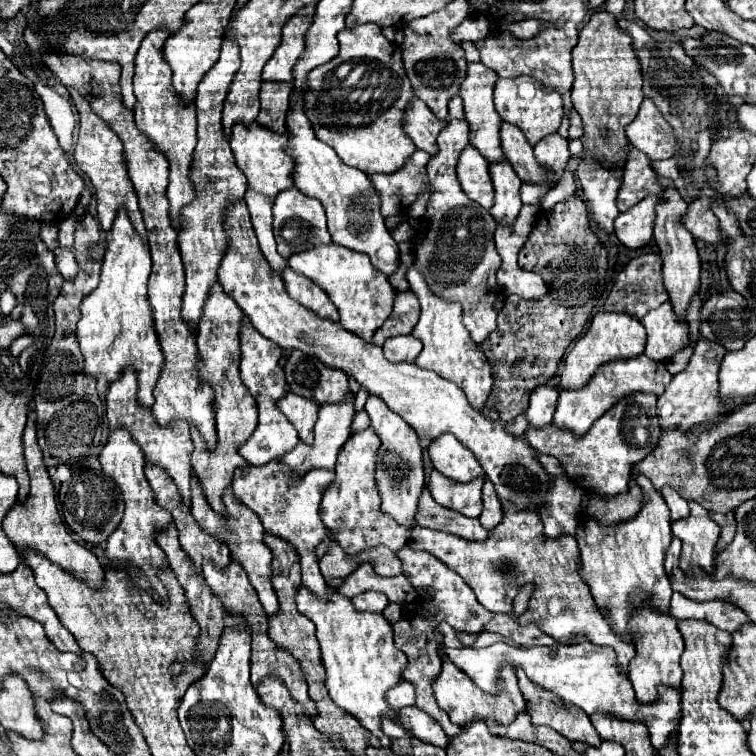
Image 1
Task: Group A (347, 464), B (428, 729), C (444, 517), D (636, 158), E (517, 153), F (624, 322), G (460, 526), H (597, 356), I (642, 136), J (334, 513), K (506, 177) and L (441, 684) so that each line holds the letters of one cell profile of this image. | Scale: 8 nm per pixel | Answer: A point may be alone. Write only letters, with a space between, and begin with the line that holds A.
A J
B
C G
D
E
F H
I
K
L

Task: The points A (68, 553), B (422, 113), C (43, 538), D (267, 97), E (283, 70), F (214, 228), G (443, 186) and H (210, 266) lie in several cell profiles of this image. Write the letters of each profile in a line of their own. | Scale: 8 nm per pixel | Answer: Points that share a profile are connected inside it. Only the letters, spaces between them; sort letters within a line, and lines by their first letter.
A C
B
D
E
F H
G

